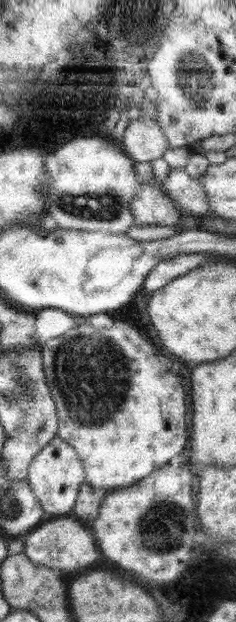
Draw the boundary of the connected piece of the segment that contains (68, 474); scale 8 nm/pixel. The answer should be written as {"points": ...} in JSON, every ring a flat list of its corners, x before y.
{"points":[[57,435,35,455,34,460,30,463,26,481,46,515,60,517,71,515,80,487,85,483,85,478,86,471,78,454,68,442]]}

